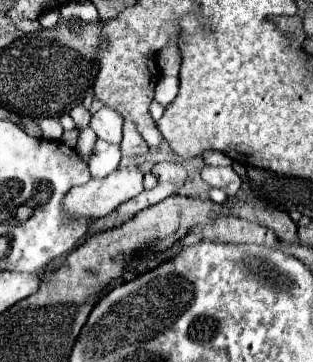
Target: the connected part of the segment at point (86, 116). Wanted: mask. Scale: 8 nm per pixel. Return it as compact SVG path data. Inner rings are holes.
M76 105L72 111L70 111L70 117L74 119L76 127L86 127L90 123L90 111L84 107L84 105Z

